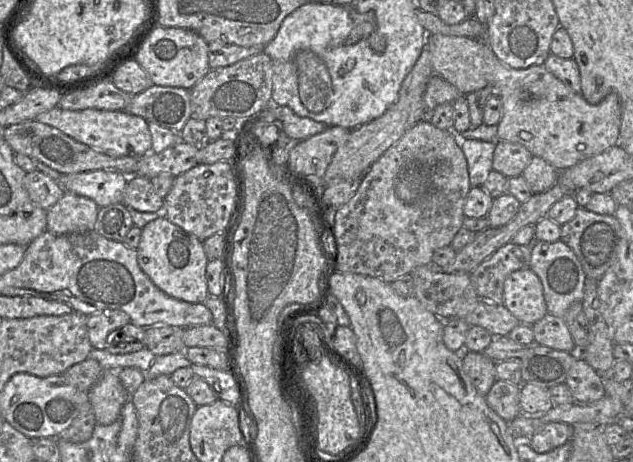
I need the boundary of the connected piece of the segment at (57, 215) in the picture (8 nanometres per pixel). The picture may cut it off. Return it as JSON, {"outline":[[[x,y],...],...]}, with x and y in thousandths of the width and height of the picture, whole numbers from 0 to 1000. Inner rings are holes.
{"outline":[[[103,416],[92,437],[74,455],[73,500],[88,506],[145,502],[150,496],[156,450],[158,448],[141,429],[112,416]]]}

